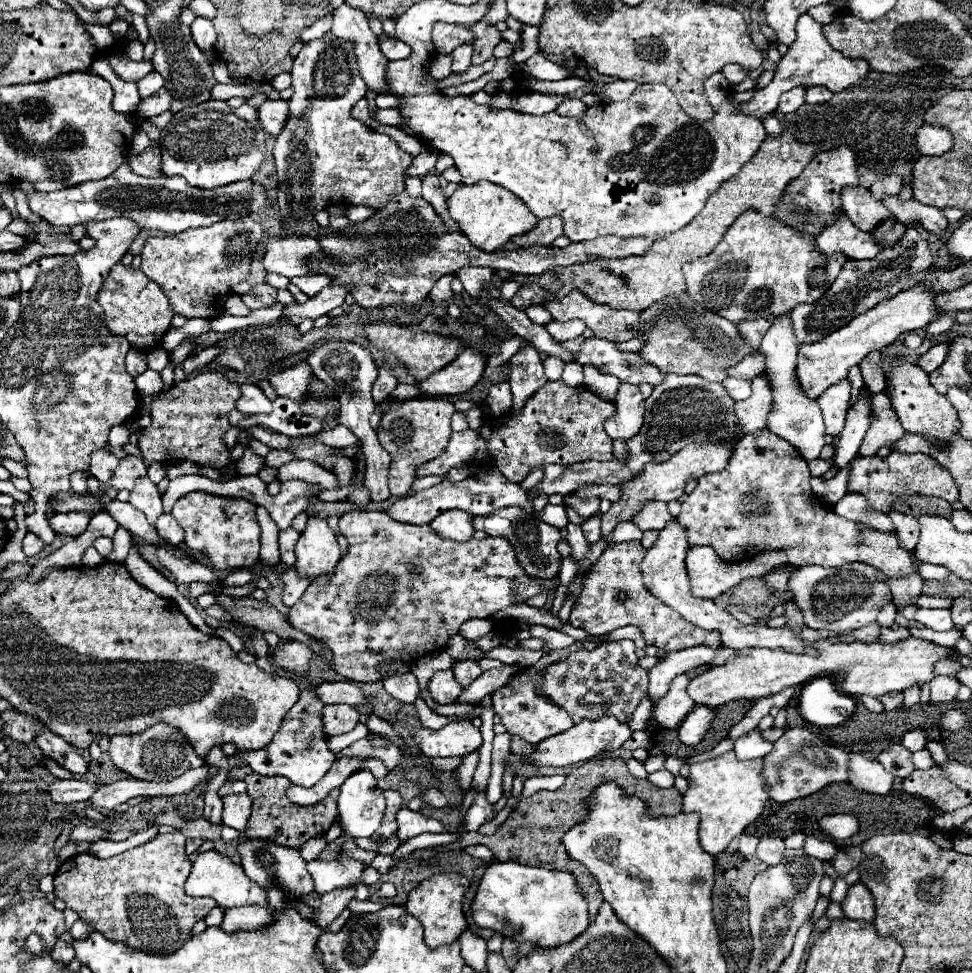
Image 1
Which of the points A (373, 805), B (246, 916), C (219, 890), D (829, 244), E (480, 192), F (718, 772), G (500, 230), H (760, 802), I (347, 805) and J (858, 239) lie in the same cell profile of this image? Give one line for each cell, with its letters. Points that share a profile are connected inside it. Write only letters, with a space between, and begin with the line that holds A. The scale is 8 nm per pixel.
A I
B
C
D J
E G
F H

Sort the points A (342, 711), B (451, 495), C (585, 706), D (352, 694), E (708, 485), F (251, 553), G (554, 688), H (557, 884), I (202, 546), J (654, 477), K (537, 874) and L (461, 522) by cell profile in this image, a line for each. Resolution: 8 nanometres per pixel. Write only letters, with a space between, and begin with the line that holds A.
A
B
C G
D
E
F I
H K
J
L

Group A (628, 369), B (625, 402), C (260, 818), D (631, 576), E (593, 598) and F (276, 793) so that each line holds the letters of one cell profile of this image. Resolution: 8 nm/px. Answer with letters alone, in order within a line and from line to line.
A
B
C F
D E

